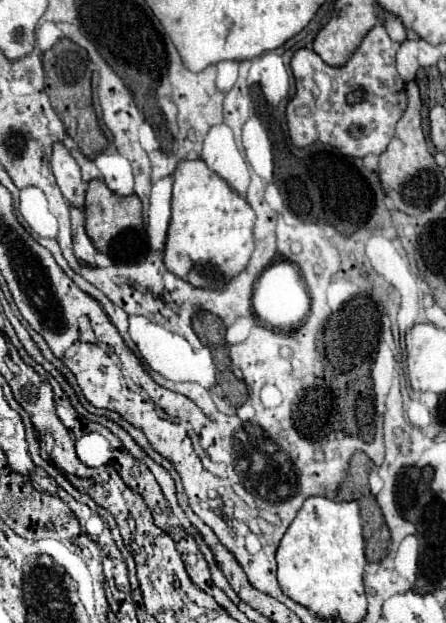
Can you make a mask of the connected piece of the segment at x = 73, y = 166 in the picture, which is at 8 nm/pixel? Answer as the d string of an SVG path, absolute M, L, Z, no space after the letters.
M55 143L53 157L51 157L51 169L57 179L57 187L61 189L69 207L83 209L87 185L81 179L81 171L79 171L77 161L69 155L69 149L61 143Z

